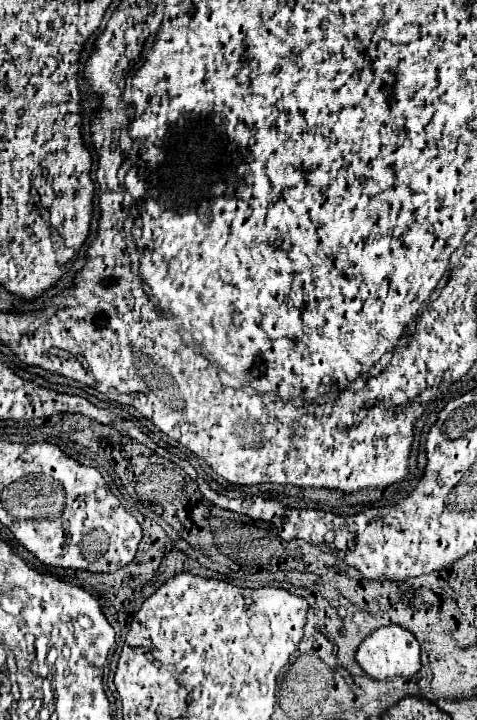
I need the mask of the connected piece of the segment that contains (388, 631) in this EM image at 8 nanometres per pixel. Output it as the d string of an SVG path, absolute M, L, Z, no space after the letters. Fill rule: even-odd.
M388 625L372 631L356 649L356 663L364 669L372 679L388 679L388 677L412 677L420 671L420 643L418 639L400 625Z

